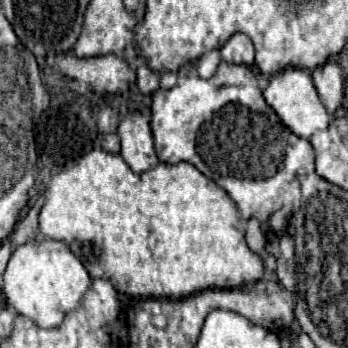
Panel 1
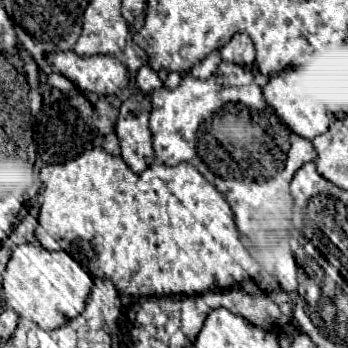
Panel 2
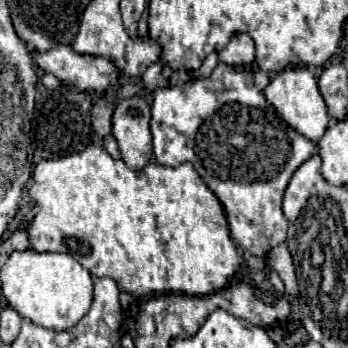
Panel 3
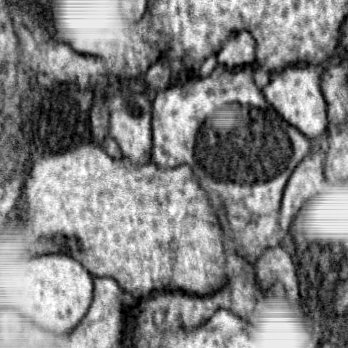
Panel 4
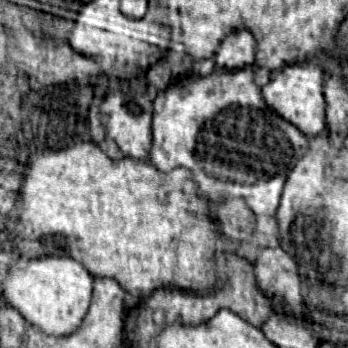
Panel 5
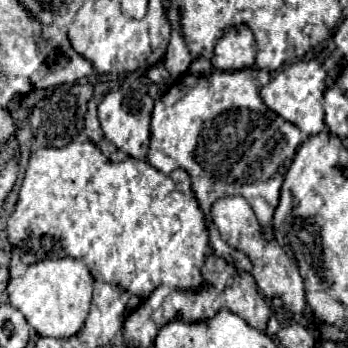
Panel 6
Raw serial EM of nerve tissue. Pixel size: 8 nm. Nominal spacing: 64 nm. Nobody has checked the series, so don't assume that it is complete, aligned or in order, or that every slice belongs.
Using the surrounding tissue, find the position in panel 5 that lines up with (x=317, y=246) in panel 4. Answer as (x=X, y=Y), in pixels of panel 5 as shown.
(x=317, y=246)

